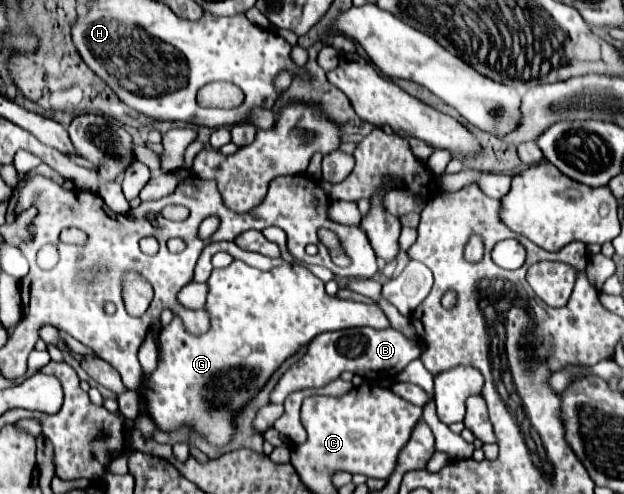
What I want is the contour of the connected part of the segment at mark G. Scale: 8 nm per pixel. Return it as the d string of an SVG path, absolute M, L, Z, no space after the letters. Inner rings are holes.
M235 260L223 270L213 270L207 284L209 296L205 308L211 316L209 332L203 336L191 336L183 328L183 322L175 316L175 320L161 330L161 362L145 384L141 396L147 400L151 418L159 424L161 430L173 430L185 424L187 428L203 434L211 444L217 446L223 446L231 440L237 408L243 408L265 386L269 376L303 344L309 344L313 336L355 326L391 326L377 304L361 304L327 296L319 278L315 278L307 268L291 266L287 262L269 272L263 272Z

